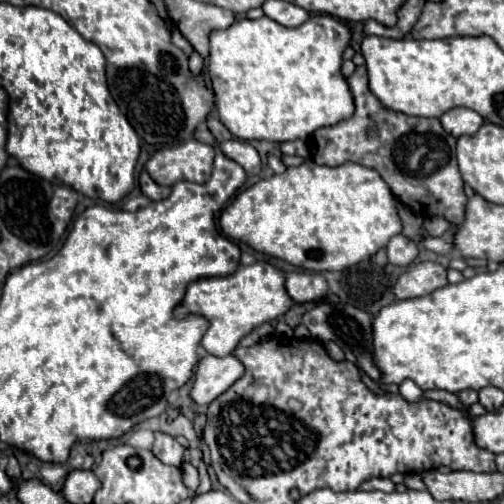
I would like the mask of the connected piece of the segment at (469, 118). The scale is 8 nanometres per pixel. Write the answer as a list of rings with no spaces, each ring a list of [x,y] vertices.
[[[453,108],[441,116],[441,124],[451,136],[459,138],[461,134],[475,134],[481,128],[483,118],[475,110]]]

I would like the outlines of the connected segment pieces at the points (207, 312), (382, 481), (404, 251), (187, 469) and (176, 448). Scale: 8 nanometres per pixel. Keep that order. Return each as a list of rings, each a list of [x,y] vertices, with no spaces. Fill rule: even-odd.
[[[255,262],[251,266],[239,266],[229,276],[201,278],[189,284],[181,306],[175,308],[177,318],[187,314],[199,314],[209,320],[209,328],[201,340],[201,346],[215,356],[227,356],[233,352],[241,338],[251,334],[261,324],[273,322],[291,308],[293,300],[285,288],[285,274],[269,262]]]
[[[371,478],[363,482],[357,490],[381,490],[381,492],[393,492],[395,484],[389,478]]]
[[[397,234],[389,240],[387,244],[387,256],[389,256],[389,262],[395,264],[395,266],[409,266],[413,264],[413,260],[417,258],[417,250],[419,246],[405,238],[403,234]]]
[[[185,462],[181,466],[181,472],[183,472],[183,484],[189,488],[189,490],[197,490],[199,486],[199,474],[197,474],[197,468],[189,462]]]
[[[157,432],[155,434],[155,444],[153,444],[153,450],[151,450],[163,464],[169,464],[169,466],[181,466],[183,464],[183,454],[185,454],[185,448],[169,434],[161,434]]]

